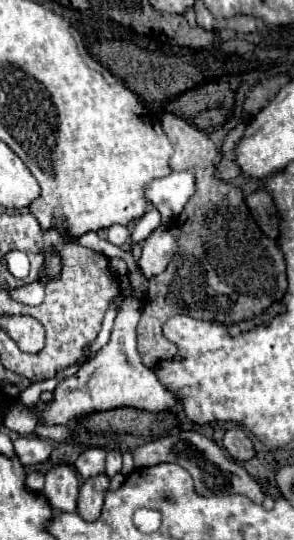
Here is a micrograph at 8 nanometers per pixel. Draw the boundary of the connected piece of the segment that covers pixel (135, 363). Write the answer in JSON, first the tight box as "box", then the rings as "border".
{"box":[43,277,181,425],"border":[[[129,277],[119,279],[121,285],[121,307],[115,317],[115,325],[111,331],[109,343],[99,349],[91,359],[83,363],[83,367],[69,379],[57,385],[53,391],[55,401],[49,405],[47,411],[43,413],[43,421],[47,425],[53,423],[69,423],[77,417],[83,417],[91,411],[109,411],[117,407],[135,407],[135,409],[145,409],[145,411],[169,411],[173,409],[181,397],[169,389],[153,369],[149,369],[137,351],[137,323],[141,317],[141,301],[133,295],[133,287]]]}

